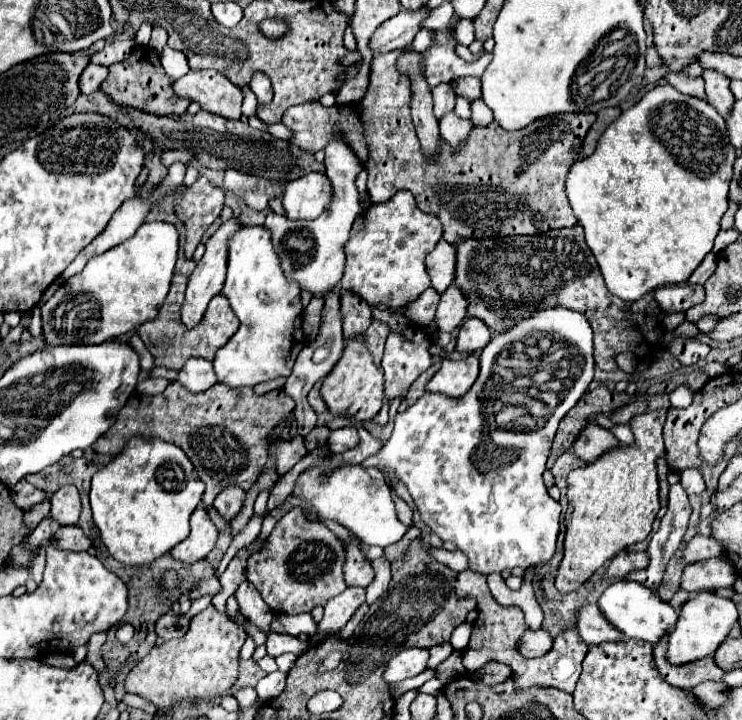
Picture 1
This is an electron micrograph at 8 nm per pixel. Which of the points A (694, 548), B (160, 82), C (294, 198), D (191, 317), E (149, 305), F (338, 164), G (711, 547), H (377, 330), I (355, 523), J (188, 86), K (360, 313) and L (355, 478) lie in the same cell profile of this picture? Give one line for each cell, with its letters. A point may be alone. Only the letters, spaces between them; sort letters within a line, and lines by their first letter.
A G
B
C
D
E
F
H
I L
J
K

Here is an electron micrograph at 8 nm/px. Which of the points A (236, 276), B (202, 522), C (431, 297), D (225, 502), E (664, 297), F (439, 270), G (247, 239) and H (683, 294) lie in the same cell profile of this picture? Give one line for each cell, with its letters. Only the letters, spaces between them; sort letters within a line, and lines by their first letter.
A G
B
C
D
E H
F

